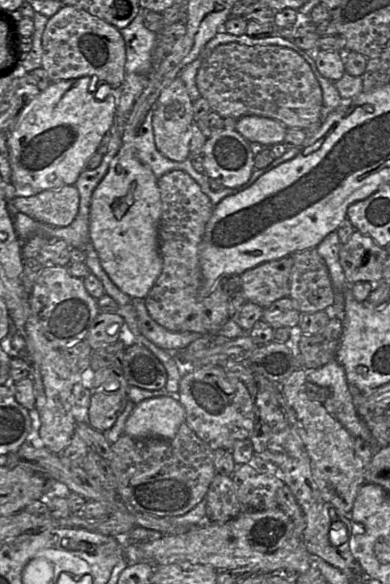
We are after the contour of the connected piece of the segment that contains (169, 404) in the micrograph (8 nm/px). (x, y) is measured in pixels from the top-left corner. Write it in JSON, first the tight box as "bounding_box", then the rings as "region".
{"bounding_box":[124,397,185,438],"region":[[[171,397],[143,400],[134,406],[126,420],[124,433],[133,438],[173,438],[185,423],[185,409]]]}

